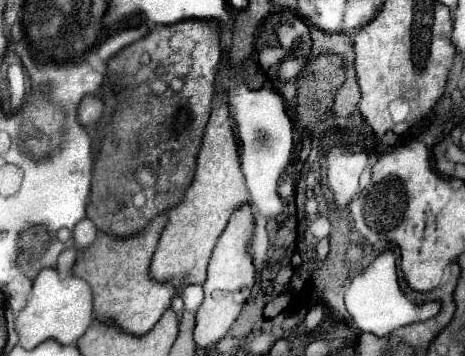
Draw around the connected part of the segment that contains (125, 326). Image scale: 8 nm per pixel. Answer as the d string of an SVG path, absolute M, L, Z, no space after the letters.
M161 213L145 227L145 231L129 239L117 239L99 233L97 241L89 249L79 251L81 257L77 257L73 275L85 279L93 287L95 317L99 321L111 323L123 333L141 337L147 331L151 331L155 323L161 319L161 315L169 309L171 299L175 295L173 285L155 283L149 275L149 263L165 223L167 223L167 213Z

